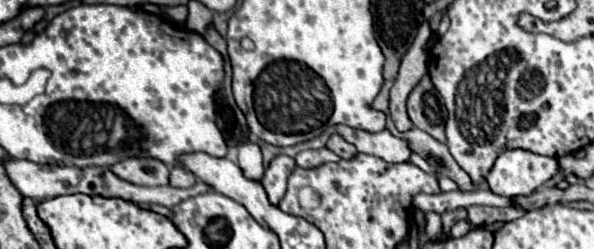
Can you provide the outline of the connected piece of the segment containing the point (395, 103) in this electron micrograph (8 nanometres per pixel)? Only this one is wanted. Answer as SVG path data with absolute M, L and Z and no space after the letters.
M425 21L419 27L409 51L403 55L397 79L391 87L389 111L391 111L391 119L395 121L395 127L399 131L407 131L407 129L413 127L413 123L407 117L407 111L405 111L405 101L407 101L407 95L411 93L411 89L419 83L419 79L427 71L427 55L423 53L423 45L429 39L431 39L431 27L429 27L429 21Z

